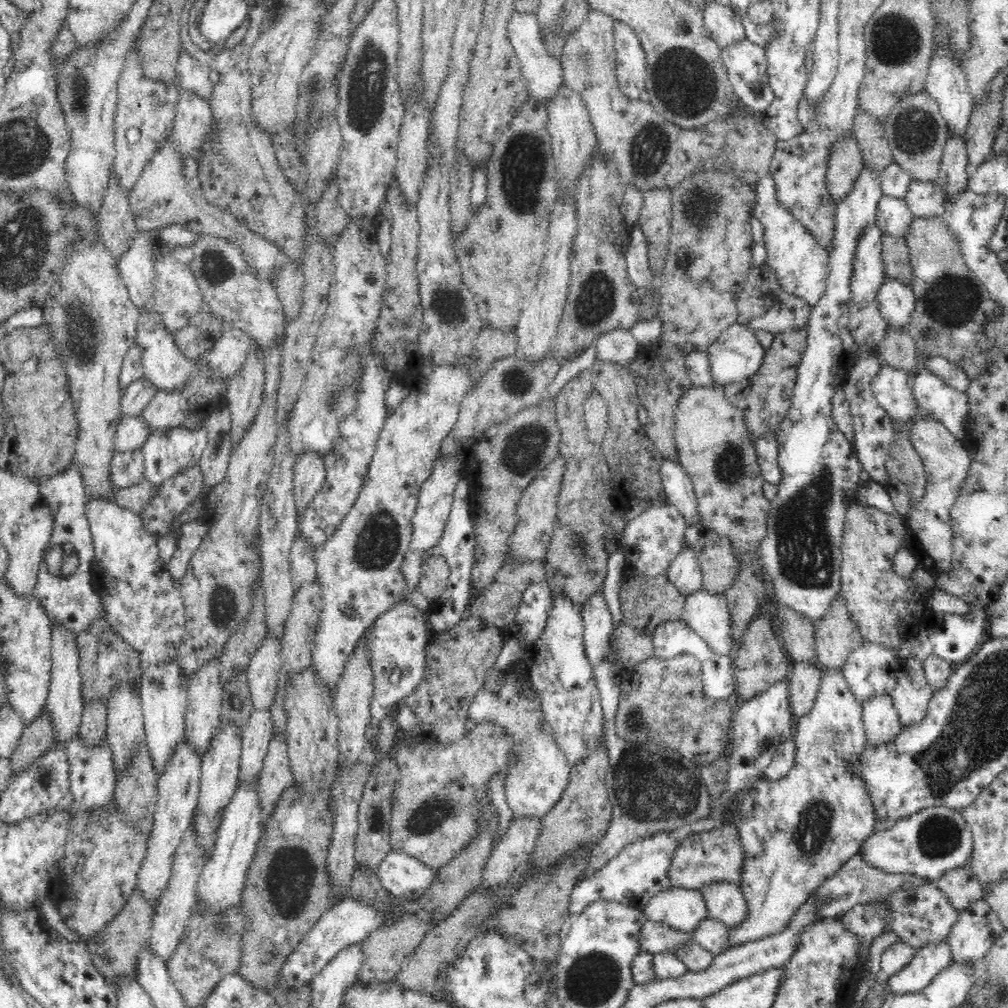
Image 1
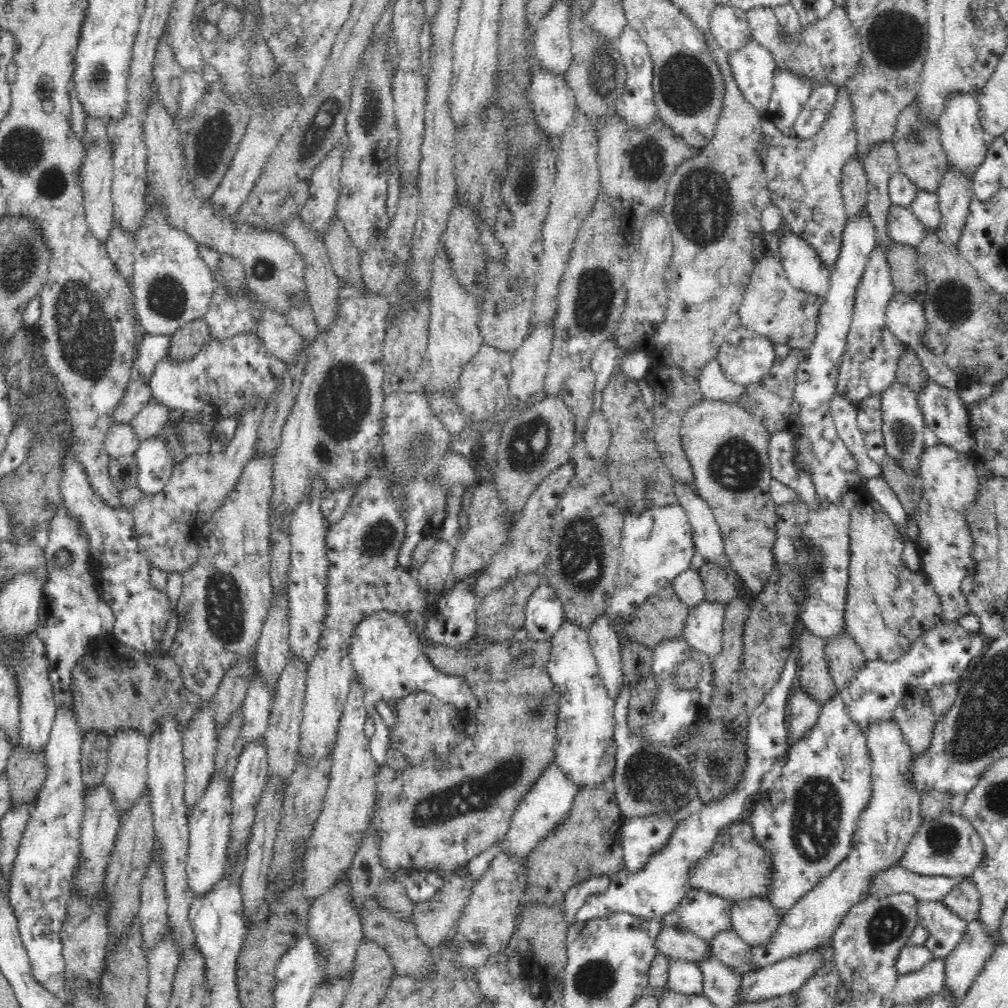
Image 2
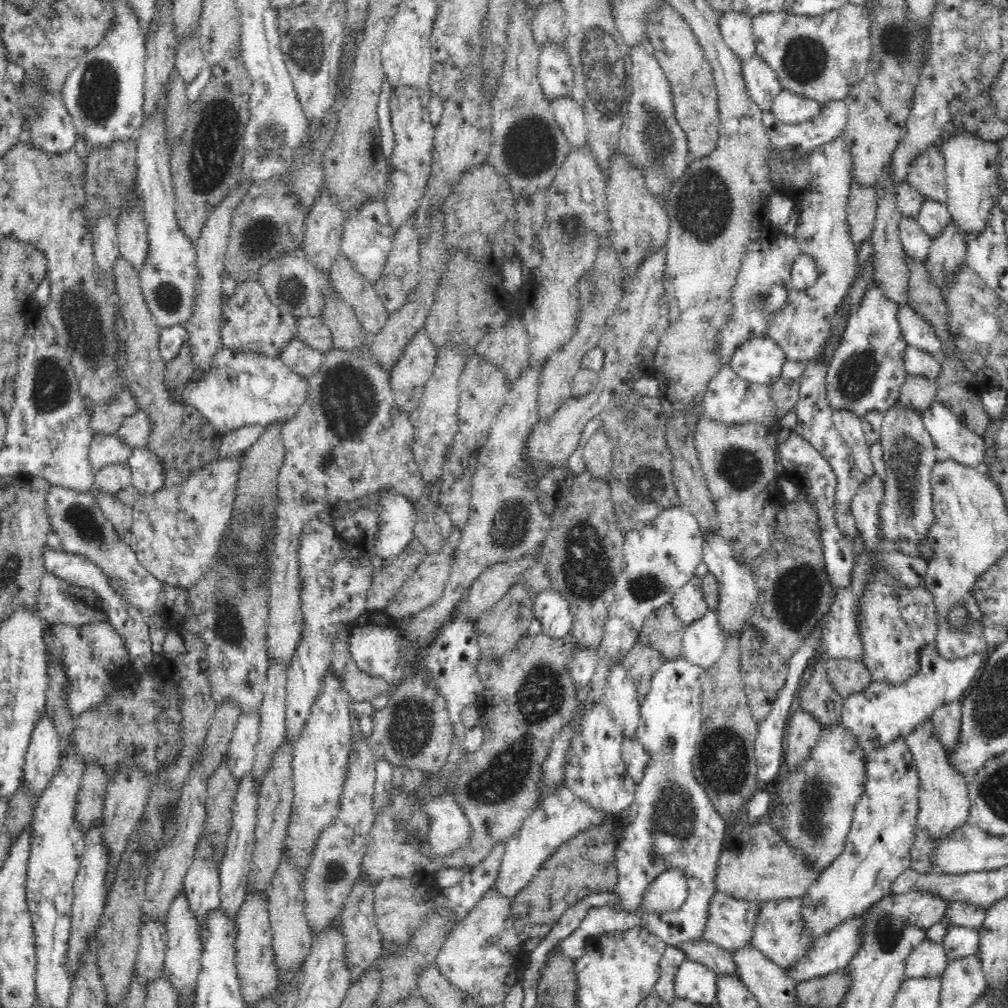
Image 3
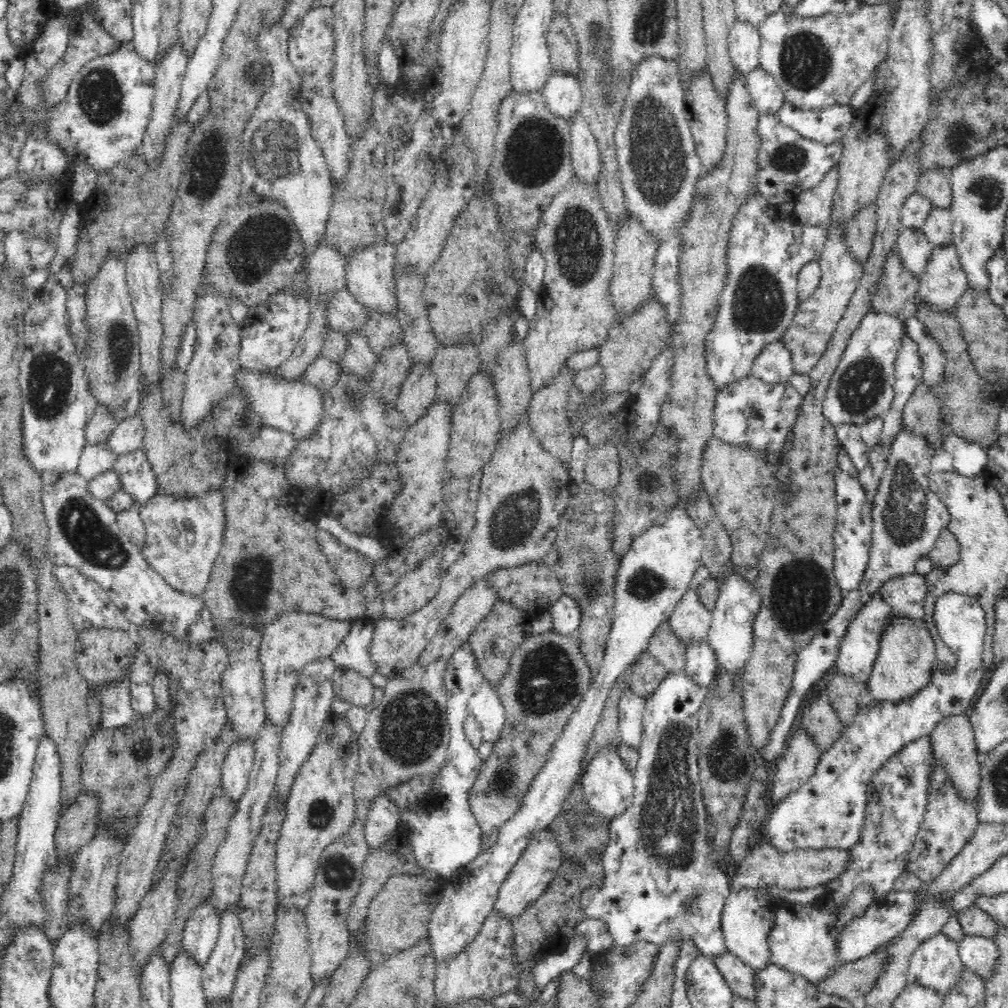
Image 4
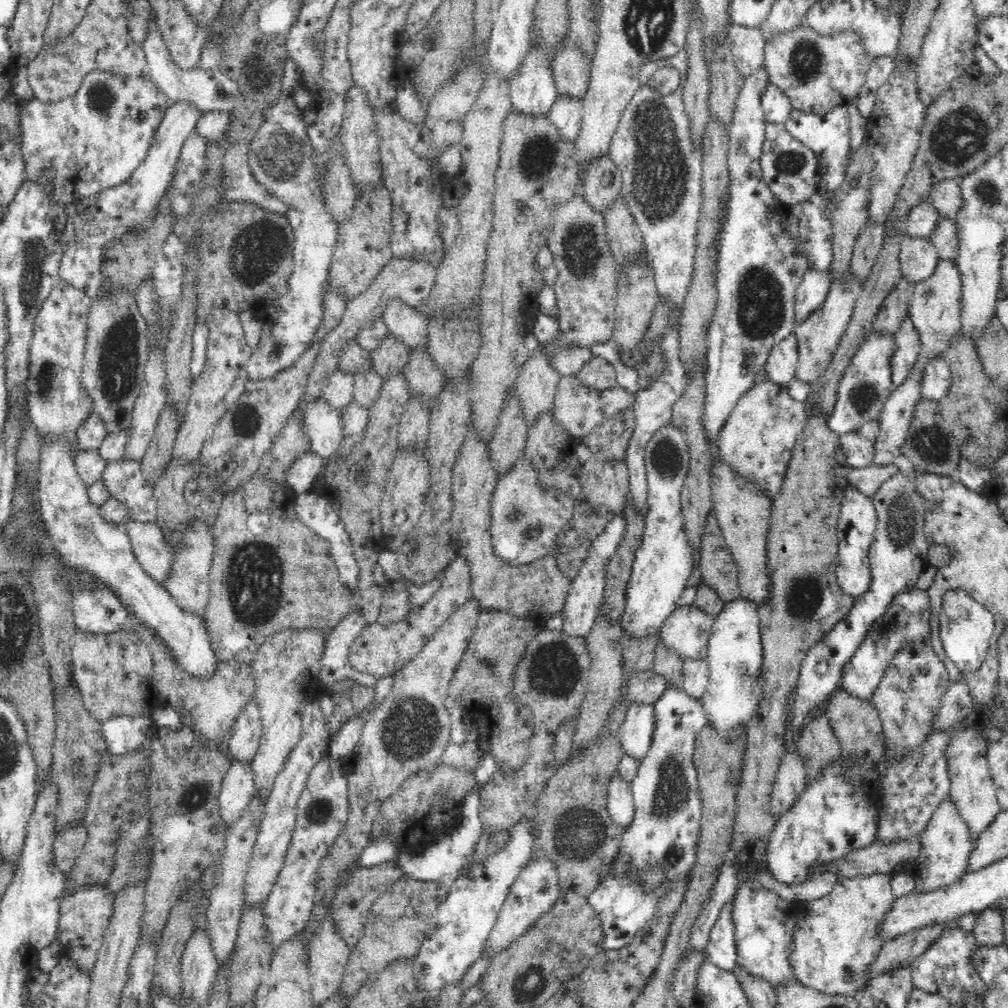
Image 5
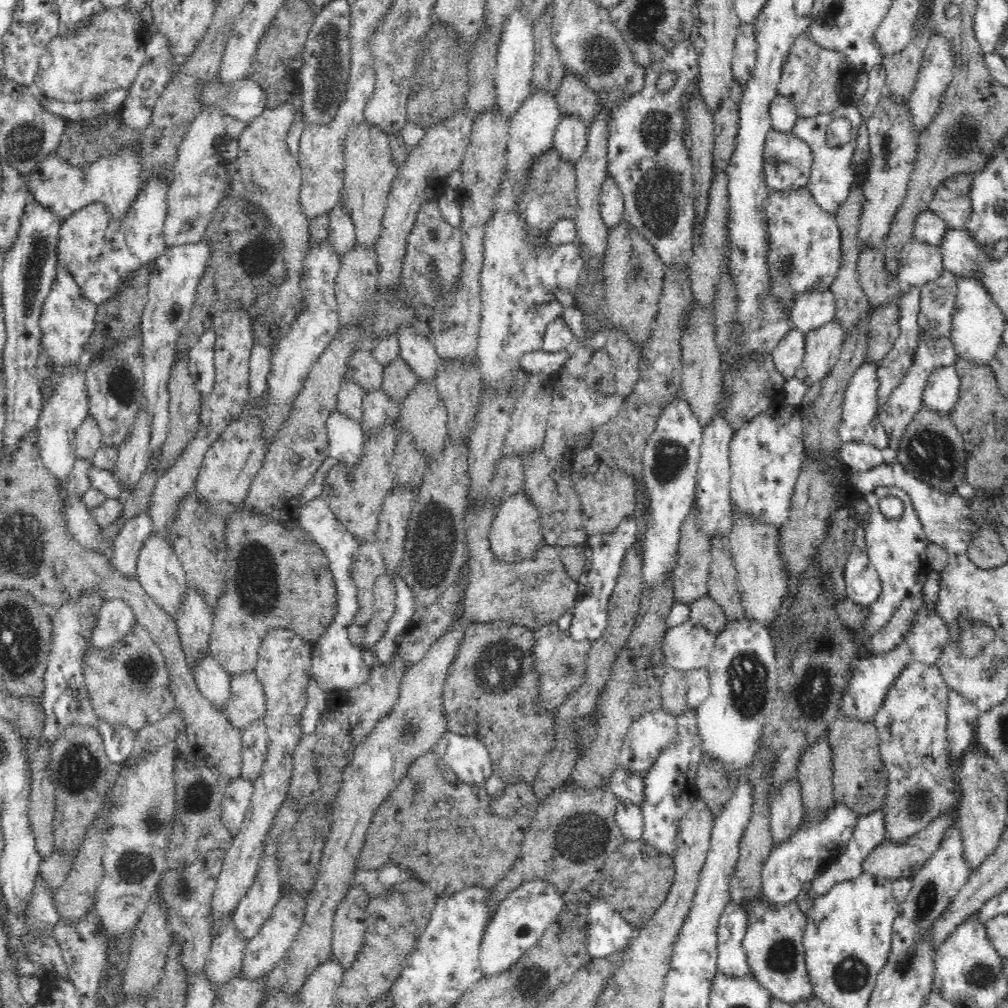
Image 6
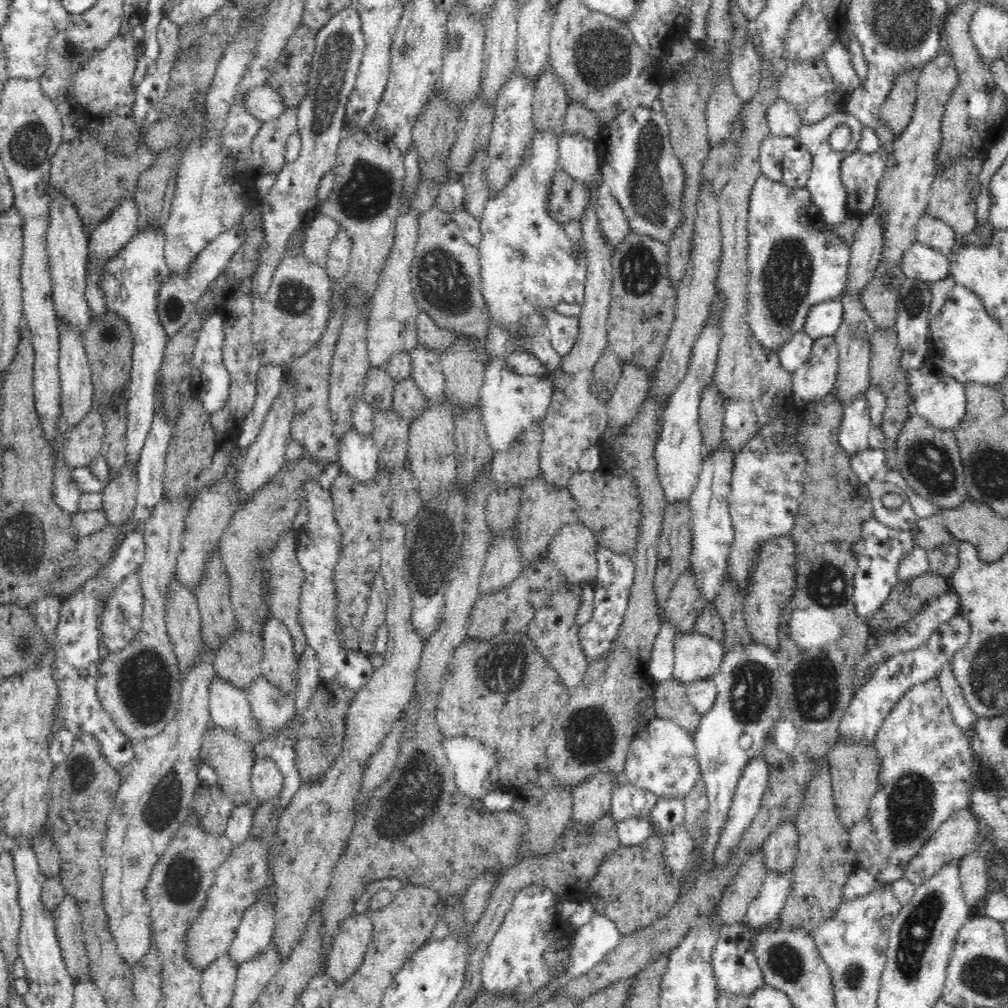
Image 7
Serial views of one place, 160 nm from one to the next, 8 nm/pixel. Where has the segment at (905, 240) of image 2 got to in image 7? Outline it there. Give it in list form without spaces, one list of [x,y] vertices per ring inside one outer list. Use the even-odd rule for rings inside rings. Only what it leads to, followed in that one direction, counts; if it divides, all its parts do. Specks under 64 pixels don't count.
[[[915,241],[906,248],[900,271],[904,279],[934,283],[949,276],[950,260],[942,252]]]

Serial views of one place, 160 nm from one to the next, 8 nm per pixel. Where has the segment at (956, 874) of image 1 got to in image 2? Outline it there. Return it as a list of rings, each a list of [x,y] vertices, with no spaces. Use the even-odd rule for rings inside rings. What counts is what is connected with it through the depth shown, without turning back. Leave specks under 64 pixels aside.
[[[971,876],[965,877],[961,883],[953,886],[942,902],[968,923],[979,918],[981,896]]]

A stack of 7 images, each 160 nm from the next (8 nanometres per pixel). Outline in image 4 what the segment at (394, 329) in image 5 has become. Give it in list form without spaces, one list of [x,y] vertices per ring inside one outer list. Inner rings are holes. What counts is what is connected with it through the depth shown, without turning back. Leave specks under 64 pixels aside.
[[[386,241],[384,244],[376,244],[375,248],[368,246],[366,249],[354,250],[350,258],[345,260],[348,290],[366,309],[396,316],[398,301],[395,293],[396,282],[393,278],[396,254],[397,246]]]

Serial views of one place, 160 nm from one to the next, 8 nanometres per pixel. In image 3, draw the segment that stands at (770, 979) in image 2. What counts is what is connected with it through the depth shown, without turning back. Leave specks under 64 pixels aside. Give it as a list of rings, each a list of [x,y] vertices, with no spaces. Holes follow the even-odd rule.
[[[864,915],[844,920],[834,930],[815,938],[809,951],[786,969],[787,975],[799,983],[845,969],[861,947],[859,932]]]

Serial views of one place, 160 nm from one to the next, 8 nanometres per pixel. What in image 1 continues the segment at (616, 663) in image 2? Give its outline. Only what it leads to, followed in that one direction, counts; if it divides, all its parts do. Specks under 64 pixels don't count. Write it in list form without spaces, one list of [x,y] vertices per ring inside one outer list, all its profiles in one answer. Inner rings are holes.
[[[602,591],[585,600],[581,608],[583,618],[586,654],[595,664],[606,660],[607,652],[611,648],[611,634],[614,630],[612,614],[608,611],[608,602]]]

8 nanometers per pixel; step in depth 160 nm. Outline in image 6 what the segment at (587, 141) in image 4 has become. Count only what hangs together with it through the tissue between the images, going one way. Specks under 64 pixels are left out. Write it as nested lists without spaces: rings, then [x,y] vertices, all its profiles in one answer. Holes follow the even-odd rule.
[[[608,174],[599,194],[601,217],[608,228],[617,227],[625,218],[623,198],[618,183],[614,181],[612,175]]]

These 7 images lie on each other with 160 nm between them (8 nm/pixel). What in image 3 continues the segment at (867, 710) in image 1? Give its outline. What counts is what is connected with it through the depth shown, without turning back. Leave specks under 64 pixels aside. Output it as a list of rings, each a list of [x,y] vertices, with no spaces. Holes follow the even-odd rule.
[[[892,740],[886,746],[874,748],[874,752],[865,758],[865,769],[866,789],[856,804],[843,854],[826,870],[821,871],[818,878],[801,896],[801,917],[811,938],[825,935],[844,920],[863,914],[883,896],[891,894],[894,880],[911,867],[911,851],[917,831],[921,788],[912,752],[905,740]]]

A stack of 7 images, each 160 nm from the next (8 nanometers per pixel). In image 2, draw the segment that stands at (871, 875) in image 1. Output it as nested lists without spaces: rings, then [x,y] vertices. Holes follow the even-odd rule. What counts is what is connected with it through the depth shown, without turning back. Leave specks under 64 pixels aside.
[[[902,866],[880,871],[872,880],[868,896],[885,897],[908,893],[923,901],[942,901],[943,898],[965,877],[922,876]]]

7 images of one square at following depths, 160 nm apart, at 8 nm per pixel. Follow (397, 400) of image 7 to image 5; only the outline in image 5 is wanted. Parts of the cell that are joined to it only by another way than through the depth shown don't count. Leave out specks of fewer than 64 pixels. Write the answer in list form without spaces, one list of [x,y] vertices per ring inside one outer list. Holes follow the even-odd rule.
[[[389,334],[370,352],[373,370],[383,379],[404,372],[409,359],[409,348],[402,339]]]

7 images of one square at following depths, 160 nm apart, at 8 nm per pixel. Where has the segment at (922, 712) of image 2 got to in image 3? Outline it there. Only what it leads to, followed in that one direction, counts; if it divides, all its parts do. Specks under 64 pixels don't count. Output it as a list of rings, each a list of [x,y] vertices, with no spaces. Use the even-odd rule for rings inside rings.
[[[932,720],[922,722],[920,728],[914,733],[906,735],[906,745],[912,752],[914,765],[916,765],[919,780],[919,813],[917,814],[917,831],[911,851],[911,867],[919,873],[936,871],[932,856],[938,848],[937,840],[945,834],[963,827],[969,817],[970,798],[969,787],[966,784],[965,776],[950,765],[946,757],[945,749],[940,743],[938,734],[935,734],[935,727]]]

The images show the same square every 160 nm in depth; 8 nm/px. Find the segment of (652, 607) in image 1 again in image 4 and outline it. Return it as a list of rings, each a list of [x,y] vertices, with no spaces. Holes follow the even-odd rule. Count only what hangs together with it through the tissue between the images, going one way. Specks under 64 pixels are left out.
[[[663,620],[650,637],[647,651],[669,672],[685,668],[686,645],[674,635],[670,621]]]

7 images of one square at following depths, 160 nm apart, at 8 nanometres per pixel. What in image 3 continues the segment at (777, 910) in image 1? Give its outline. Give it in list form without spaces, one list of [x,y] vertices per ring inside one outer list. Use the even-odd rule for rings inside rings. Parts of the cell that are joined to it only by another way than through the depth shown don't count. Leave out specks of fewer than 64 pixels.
[[[841,724],[827,728],[808,760],[779,777],[778,792],[771,803],[772,814],[765,820],[790,848],[802,851],[808,859],[806,865],[817,872],[826,870],[843,854],[856,804],[866,789],[865,772],[865,753],[855,736]]]

